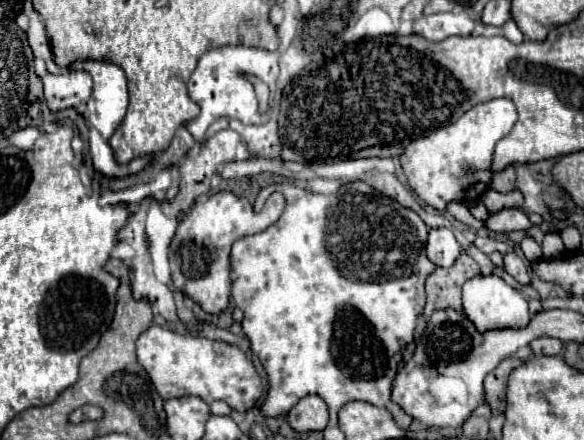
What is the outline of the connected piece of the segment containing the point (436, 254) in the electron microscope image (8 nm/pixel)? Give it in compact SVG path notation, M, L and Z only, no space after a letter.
M442 227L442 229L430 229L426 253L428 253L428 259L436 267L450 267L450 265L454 265L454 261L462 253L462 247L456 241L454 233L450 229Z

